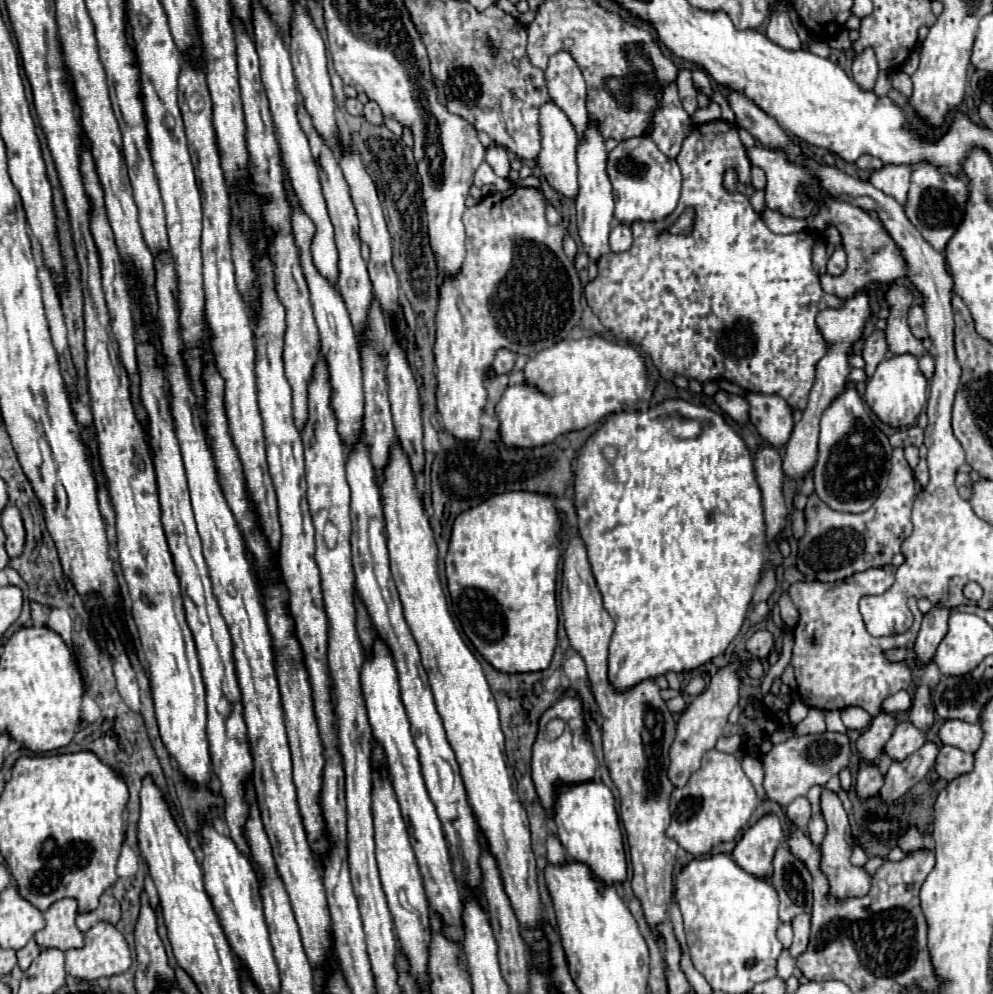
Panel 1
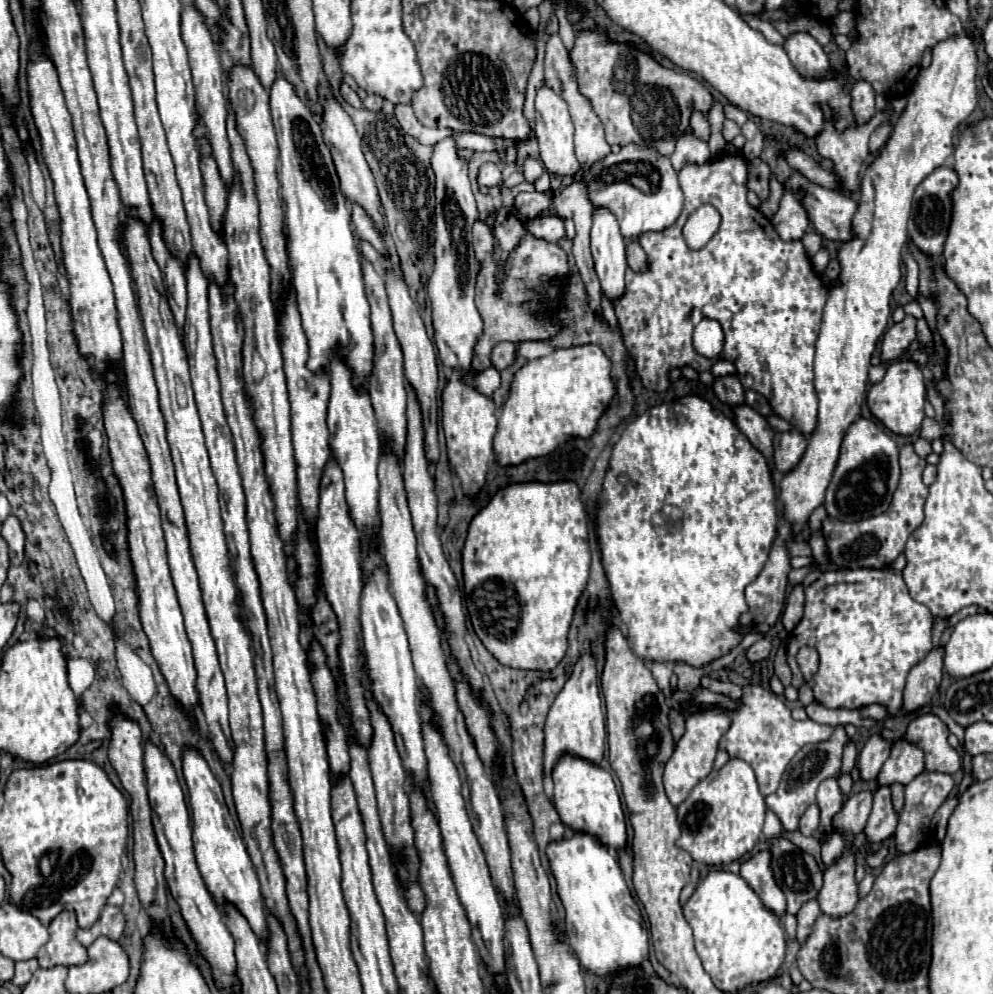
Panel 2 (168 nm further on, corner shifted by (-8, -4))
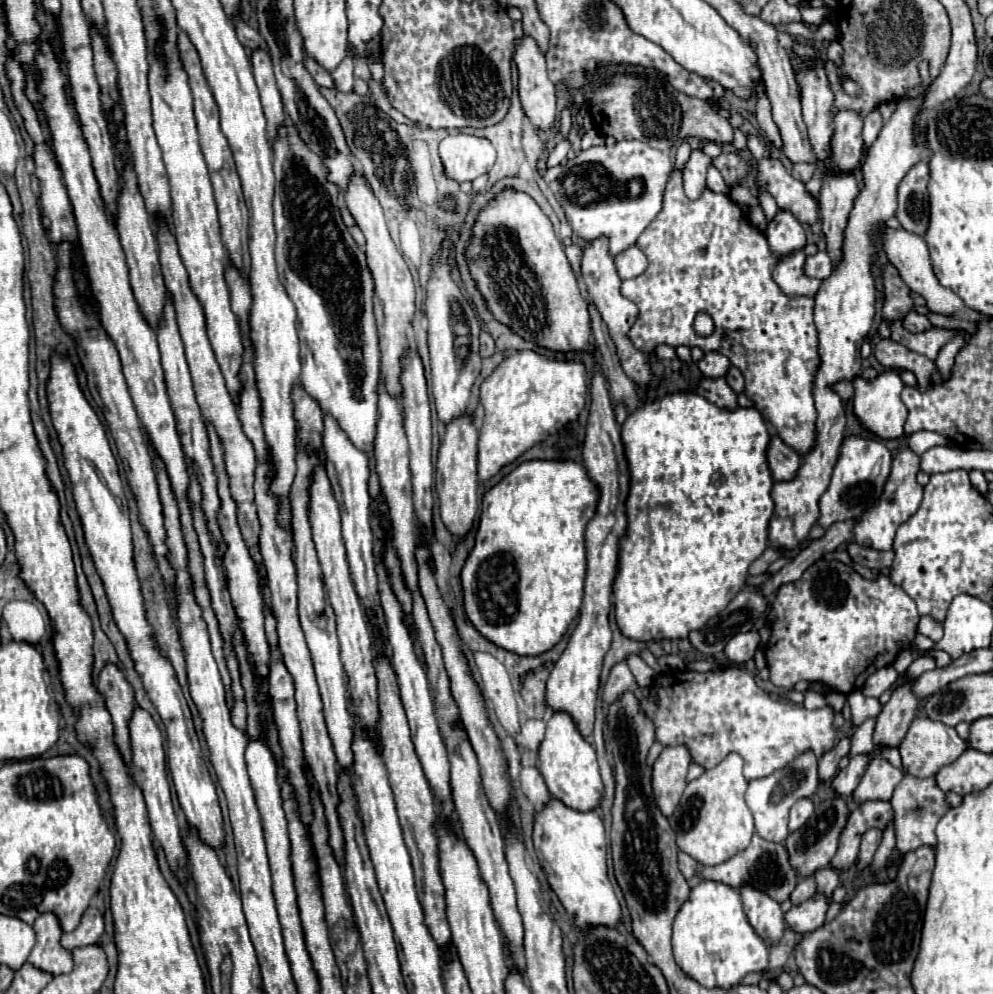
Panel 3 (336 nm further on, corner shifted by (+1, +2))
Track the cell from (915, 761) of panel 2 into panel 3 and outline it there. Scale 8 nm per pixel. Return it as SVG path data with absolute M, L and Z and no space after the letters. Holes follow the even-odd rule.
M875 755L861 783L853 791L853 799L859 805L865 801L889 801L901 779L903 779L903 771L895 769L881 755Z

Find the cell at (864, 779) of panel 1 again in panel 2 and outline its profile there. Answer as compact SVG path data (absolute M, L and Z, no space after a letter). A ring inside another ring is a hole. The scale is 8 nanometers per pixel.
M868 789L860 791L858 795L848 797L848 801L842 807L842 811L834 817L836 829L840 833L846 831L850 837L860 833L864 829L864 825L866 825L866 819L870 817L872 801L874 801L874 793L868 791Z

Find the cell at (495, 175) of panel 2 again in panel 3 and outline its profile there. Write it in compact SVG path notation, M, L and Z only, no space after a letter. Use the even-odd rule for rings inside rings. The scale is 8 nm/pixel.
M457 133L441 139L439 157L445 175L457 183L463 183L491 171L495 163L495 147L485 137Z

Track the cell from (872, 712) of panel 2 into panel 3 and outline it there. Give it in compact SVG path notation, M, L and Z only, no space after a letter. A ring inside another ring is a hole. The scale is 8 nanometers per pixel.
M887 665L885 669L877 669L877 673L869 675L865 685L861 687L861 693L867 697L879 697L883 691L887 691L897 679L897 671L893 665Z

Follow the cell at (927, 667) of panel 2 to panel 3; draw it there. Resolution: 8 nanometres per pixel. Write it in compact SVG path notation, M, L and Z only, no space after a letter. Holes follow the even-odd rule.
M903 685L893 691L889 703L885 703L883 711L877 717L873 743L877 747L899 747L909 725L917 717L919 701L911 693L911 685Z

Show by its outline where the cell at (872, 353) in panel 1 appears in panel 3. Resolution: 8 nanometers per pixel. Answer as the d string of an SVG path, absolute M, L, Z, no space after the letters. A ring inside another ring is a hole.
M911 311L911 313L905 317L903 325L905 325L905 329L911 331L911 333L921 333L921 331L927 331L927 329L933 327L933 325L929 323L929 319L927 319L925 315L917 313L917 311Z

